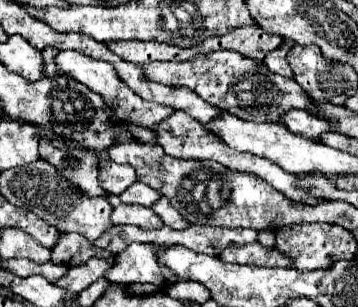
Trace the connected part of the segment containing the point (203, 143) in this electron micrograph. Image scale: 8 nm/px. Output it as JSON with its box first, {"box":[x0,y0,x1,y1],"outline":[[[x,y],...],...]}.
{"box":[155,112,323,204],"outline":[[[173,112],[165,122],[161,122],[155,128],[155,132],[159,134],[159,144],[163,146],[165,154],[169,154],[173,158],[181,158],[181,160],[215,160],[215,162],[223,164],[229,170],[247,172],[247,174],[255,174],[255,176],[263,178],[275,190],[279,190],[281,194],[285,194],[289,200],[295,200],[295,202],[311,202],[311,204],[323,202],[321,198],[315,198],[313,194],[309,194],[309,190],[305,190],[305,188],[299,186],[299,176],[281,170],[281,166],[277,166],[275,162],[269,162],[267,158],[233,150],[231,146],[227,146],[225,142],[221,142],[213,132],[205,130],[201,122],[197,122],[195,118],[189,118],[189,114],[185,114],[185,112]]]}

